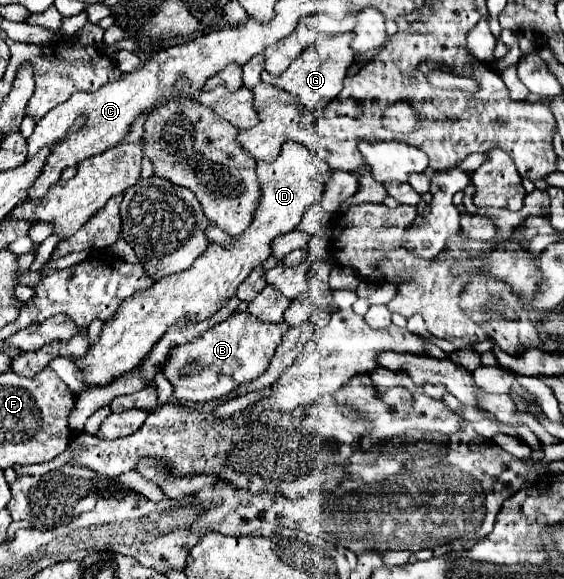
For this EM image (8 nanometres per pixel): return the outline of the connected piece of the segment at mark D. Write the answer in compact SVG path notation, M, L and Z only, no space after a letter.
M291 141L281 145L281 153L273 163L257 161L261 197L251 225L241 235L231 237L231 243L227 247L219 243L209 243L207 251L191 265L191 269L175 275L165 275L155 281L147 291L141 291L123 301L113 319L103 323L97 343L91 345L83 357L71 359L83 371L85 387L105 387L117 377L133 371L147 357L161 335L173 323L177 323L177 319L187 317L191 319L191 323L199 323L221 309L227 299L235 295L239 283L271 255L271 241L293 231L303 219L305 211L321 199L323 187L329 177L329 167L323 165L323 161L315 153Z

